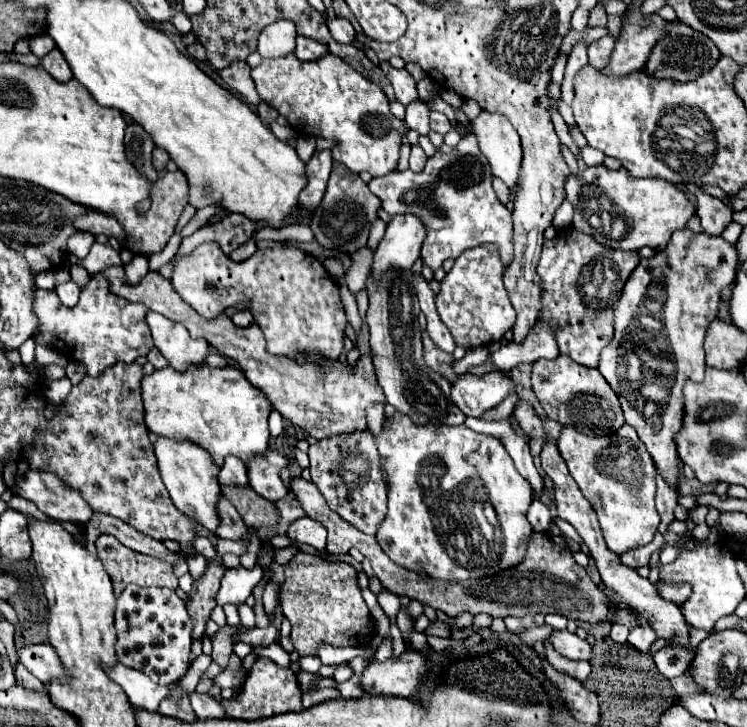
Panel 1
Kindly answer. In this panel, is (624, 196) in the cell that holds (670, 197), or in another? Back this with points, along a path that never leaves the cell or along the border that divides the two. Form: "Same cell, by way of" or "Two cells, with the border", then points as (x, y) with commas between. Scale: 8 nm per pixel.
Same cell, by way of (630, 206)

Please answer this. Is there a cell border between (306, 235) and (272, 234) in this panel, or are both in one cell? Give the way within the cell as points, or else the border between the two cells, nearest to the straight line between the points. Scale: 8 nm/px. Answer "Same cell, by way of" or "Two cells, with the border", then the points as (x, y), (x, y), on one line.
Same cell, by way of (289, 233)

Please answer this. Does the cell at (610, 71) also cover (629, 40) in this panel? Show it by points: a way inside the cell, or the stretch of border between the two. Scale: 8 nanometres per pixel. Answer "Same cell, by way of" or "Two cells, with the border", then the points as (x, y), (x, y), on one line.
Same cell, by way of (627, 55)

